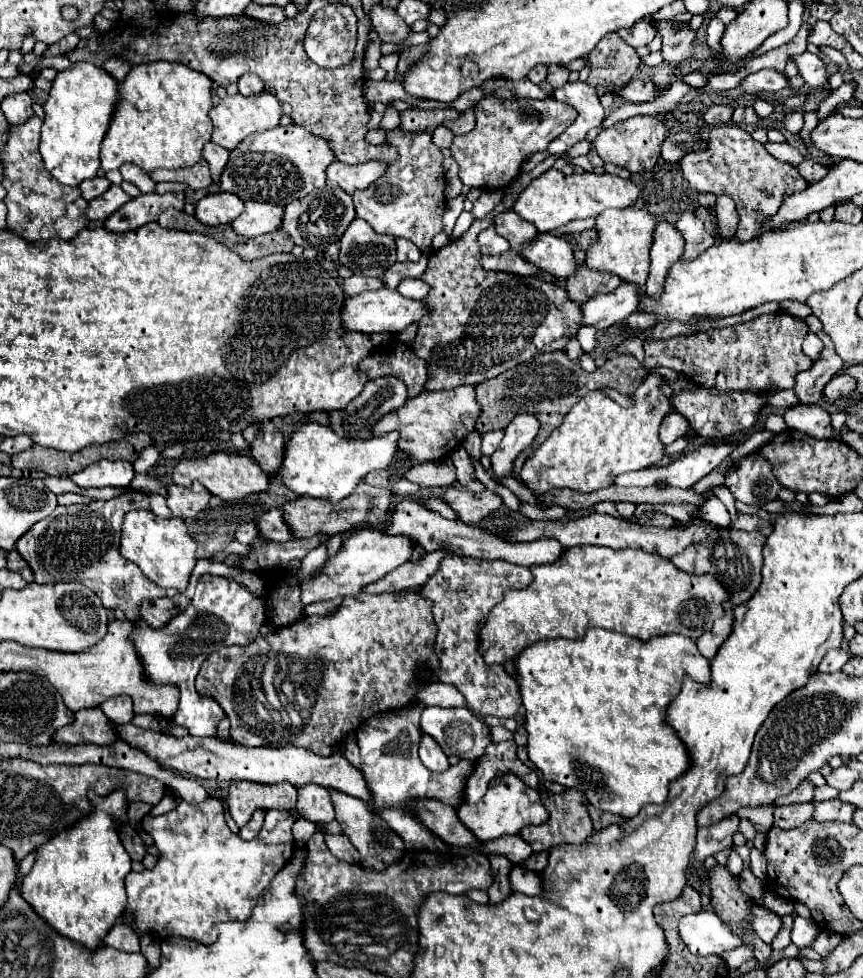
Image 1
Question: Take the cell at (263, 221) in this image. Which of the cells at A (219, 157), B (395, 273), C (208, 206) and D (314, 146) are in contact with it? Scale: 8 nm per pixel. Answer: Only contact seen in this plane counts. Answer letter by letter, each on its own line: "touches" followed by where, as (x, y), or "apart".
A: apart
B: apart
C: touches (240, 214)
D: touches (265, 202)

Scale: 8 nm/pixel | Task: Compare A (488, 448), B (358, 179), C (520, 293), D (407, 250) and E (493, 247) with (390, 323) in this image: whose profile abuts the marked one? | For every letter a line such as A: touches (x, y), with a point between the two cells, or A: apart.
A: apart
B: apart
C: touches (426, 307)
D: apart
E: apart

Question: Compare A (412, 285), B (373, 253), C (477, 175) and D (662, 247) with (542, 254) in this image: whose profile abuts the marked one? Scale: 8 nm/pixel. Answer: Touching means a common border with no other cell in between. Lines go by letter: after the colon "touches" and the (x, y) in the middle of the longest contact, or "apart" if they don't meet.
A: apart
B: apart
C: apart
D: apart

